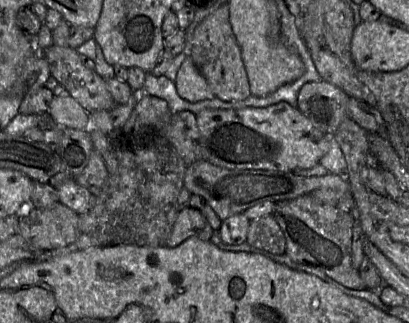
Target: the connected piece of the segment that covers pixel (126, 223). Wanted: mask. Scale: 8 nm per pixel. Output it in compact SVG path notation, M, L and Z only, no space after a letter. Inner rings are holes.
M146 93L138 94L137 103L125 124L113 129L107 137L117 159L117 170L109 178L93 206L79 218L79 234L74 245L78 250L117 245L165 246L180 211L178 197L184 187L188 165L167 137L167 126L172 112L167 102Z

